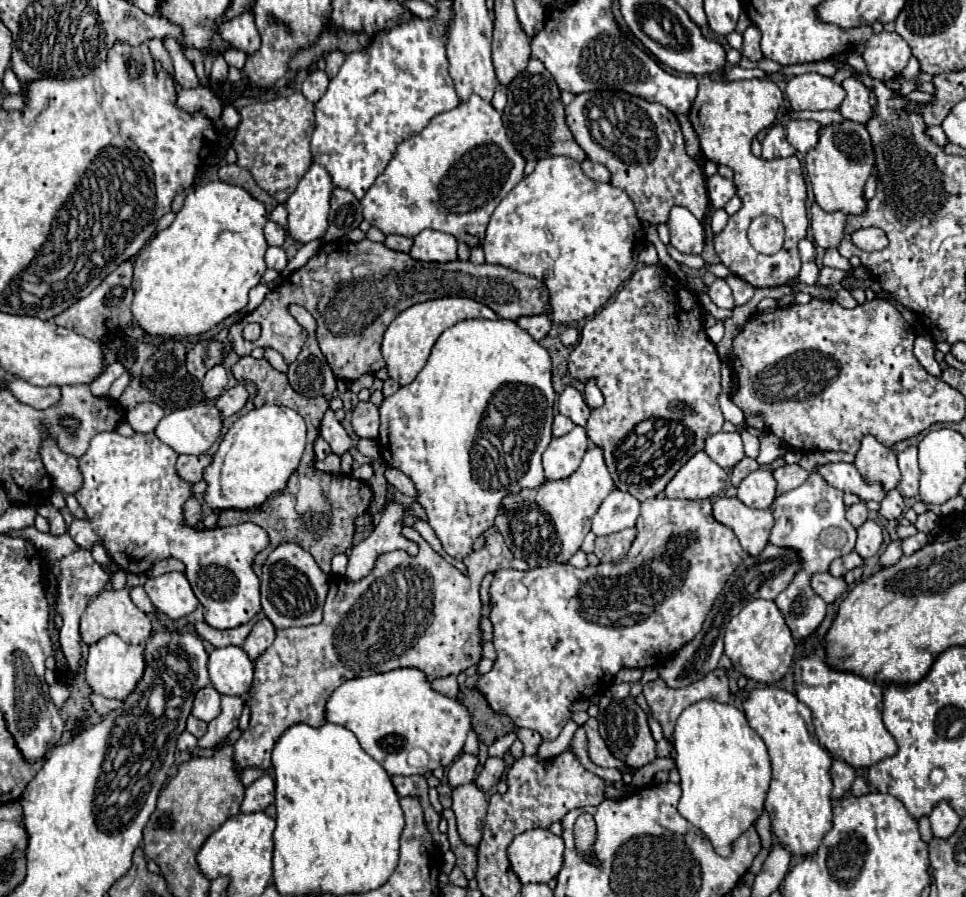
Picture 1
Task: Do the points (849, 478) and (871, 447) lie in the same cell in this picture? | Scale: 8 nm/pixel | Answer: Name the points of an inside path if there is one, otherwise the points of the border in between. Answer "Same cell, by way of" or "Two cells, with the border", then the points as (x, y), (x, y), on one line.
Two cells, with the border (854, 464), (860, 476), (866, 482), (880, 484), (885, 493)

